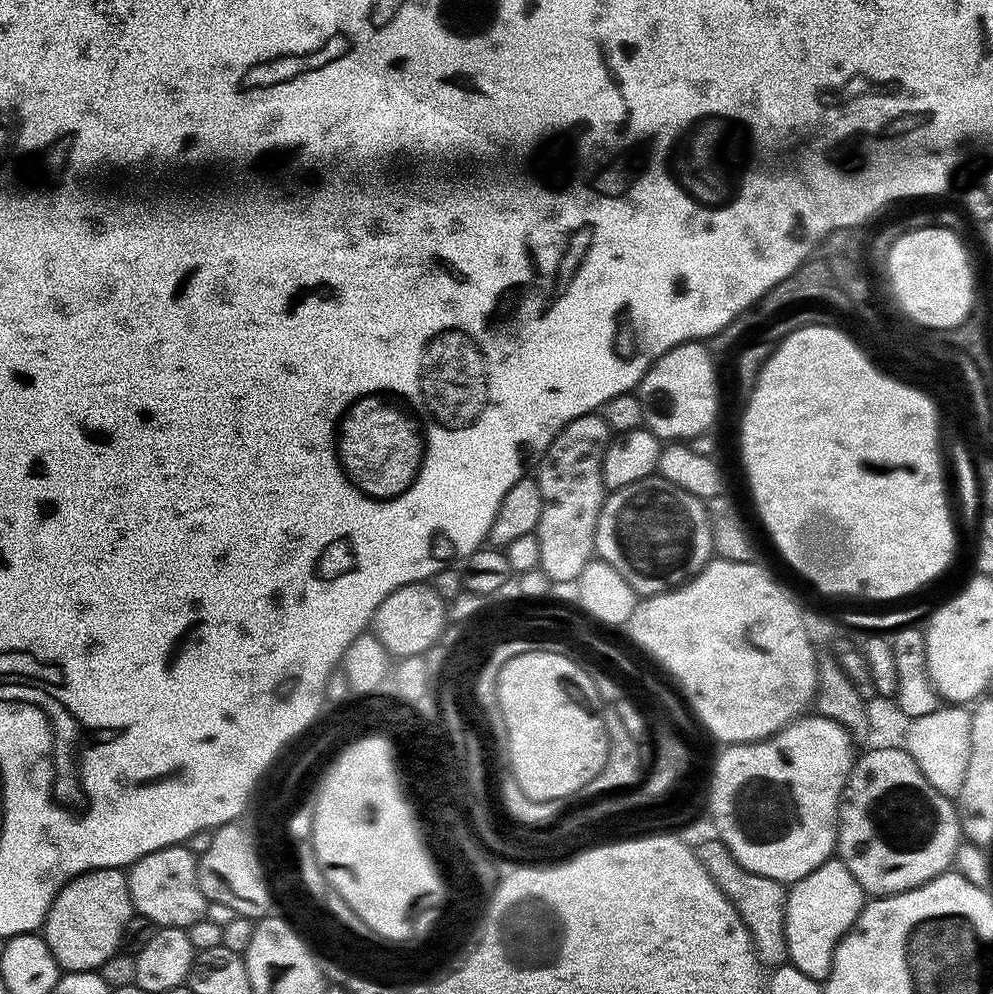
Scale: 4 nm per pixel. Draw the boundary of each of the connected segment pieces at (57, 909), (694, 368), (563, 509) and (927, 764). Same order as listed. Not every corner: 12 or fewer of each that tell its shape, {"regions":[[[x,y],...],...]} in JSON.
{"regions":[[[90,870],[60,889],[42,935],[64,972],[118,951],[127,875]],[[679,344],[640,379],[644,427],[690,442],[720,408],[716,364]],[[603,415],[574,418],[539,457],[539,568],[571,585],[606,499]],[[971,711],[911,721],[904,749],[939,792],[959,795]]]}

